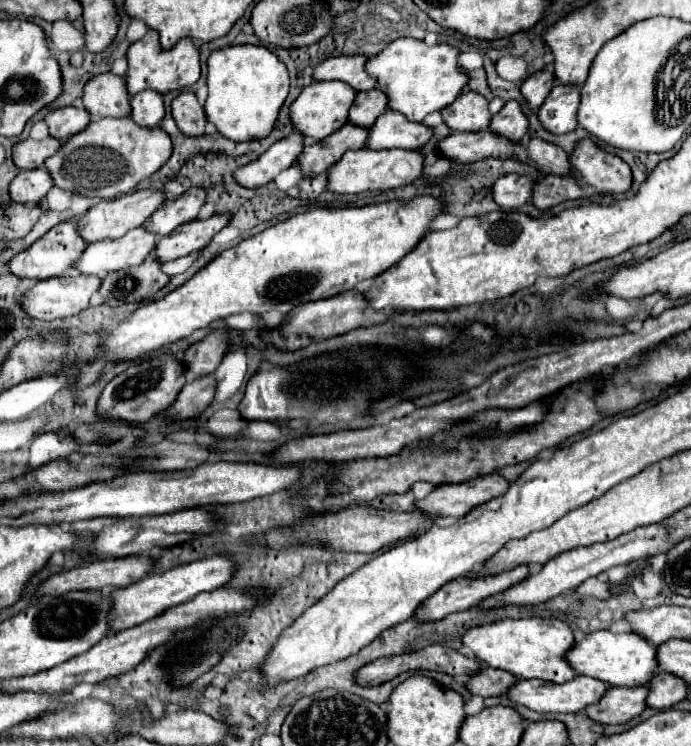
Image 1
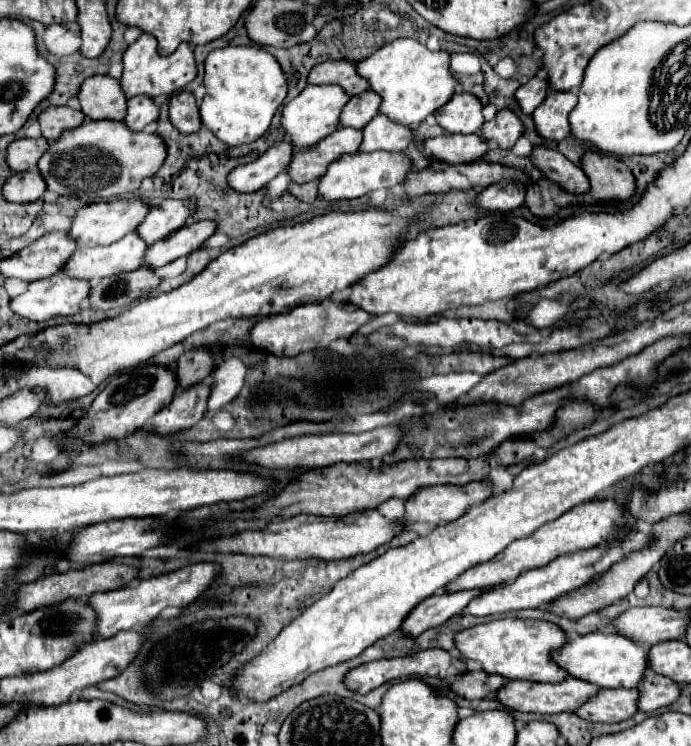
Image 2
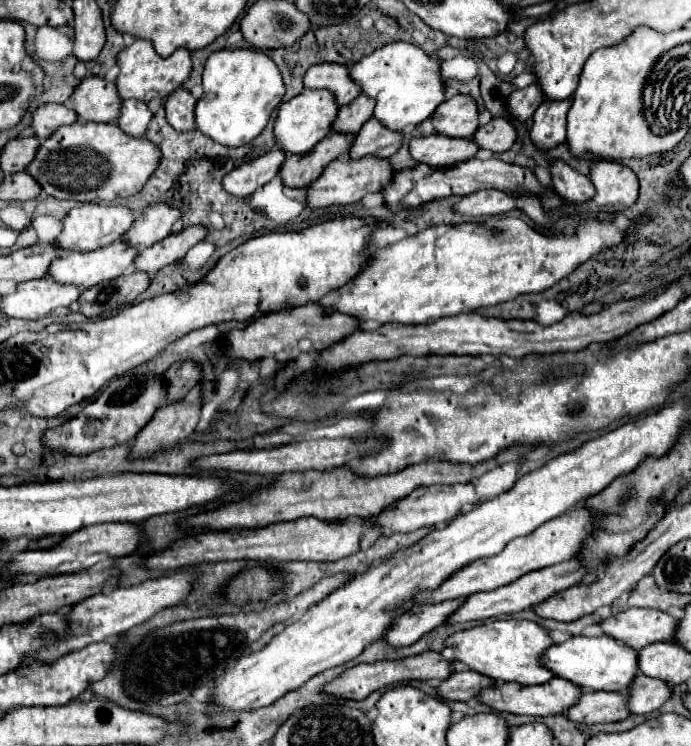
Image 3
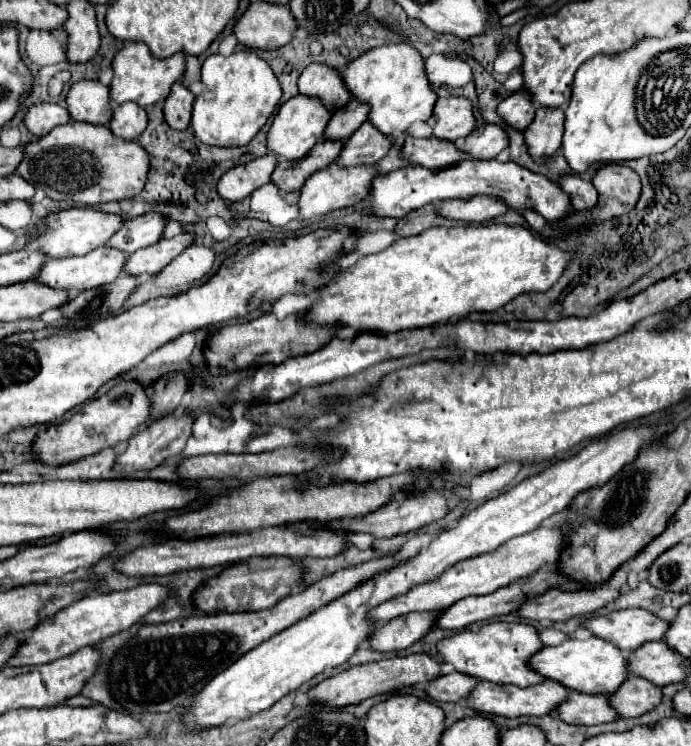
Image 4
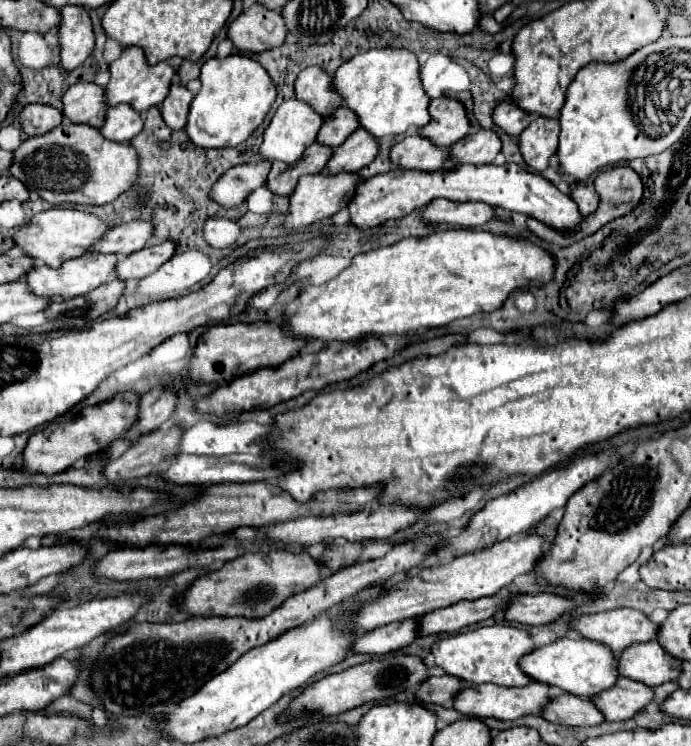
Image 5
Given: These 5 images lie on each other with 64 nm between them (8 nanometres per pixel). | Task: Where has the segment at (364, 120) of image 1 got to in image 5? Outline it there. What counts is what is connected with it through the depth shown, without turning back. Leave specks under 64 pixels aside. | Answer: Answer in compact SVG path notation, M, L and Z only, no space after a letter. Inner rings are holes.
M340 106L332 116L324 120L318 134L318 142L330 148L338 148L358 126L360 120L356 120L356 114L350 108Z

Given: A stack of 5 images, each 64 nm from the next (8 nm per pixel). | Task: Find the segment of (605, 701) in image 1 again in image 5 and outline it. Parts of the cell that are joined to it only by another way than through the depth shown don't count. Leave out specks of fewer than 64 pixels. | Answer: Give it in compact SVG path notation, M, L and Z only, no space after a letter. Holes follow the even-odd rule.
M560 692L548 702L542 718L564 726L598 726L600 722L606 722L604 714L590 698L578 698L568 692Z

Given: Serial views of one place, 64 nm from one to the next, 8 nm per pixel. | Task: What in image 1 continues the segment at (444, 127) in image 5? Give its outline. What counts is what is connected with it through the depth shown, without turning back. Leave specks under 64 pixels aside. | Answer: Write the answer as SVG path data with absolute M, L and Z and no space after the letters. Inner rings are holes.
M464 92L448 108L442 110L442 116L452 130L460 132L488 130L492 120L488 100L478 92Z

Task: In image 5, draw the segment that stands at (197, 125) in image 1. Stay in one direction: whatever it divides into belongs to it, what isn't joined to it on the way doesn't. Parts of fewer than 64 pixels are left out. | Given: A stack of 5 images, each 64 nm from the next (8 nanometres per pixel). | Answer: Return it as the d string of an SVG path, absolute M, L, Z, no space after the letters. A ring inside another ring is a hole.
M174 80L174 84L170 86L170 94L162 102L162 118L172 130L182 130L186 126L192 98L194 94L184 84Z

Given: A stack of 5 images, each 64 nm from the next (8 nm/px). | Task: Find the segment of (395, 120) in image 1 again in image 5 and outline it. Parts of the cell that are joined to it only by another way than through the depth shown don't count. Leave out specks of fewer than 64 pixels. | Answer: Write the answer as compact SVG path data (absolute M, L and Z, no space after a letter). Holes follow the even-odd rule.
M358 128L348 136L348 140L342 146L336 148L334 156L330 158L324 170L330 174L356 172L374 162L378 152L380 152L380 142L376 140L376 136L368 136L364 128Z

